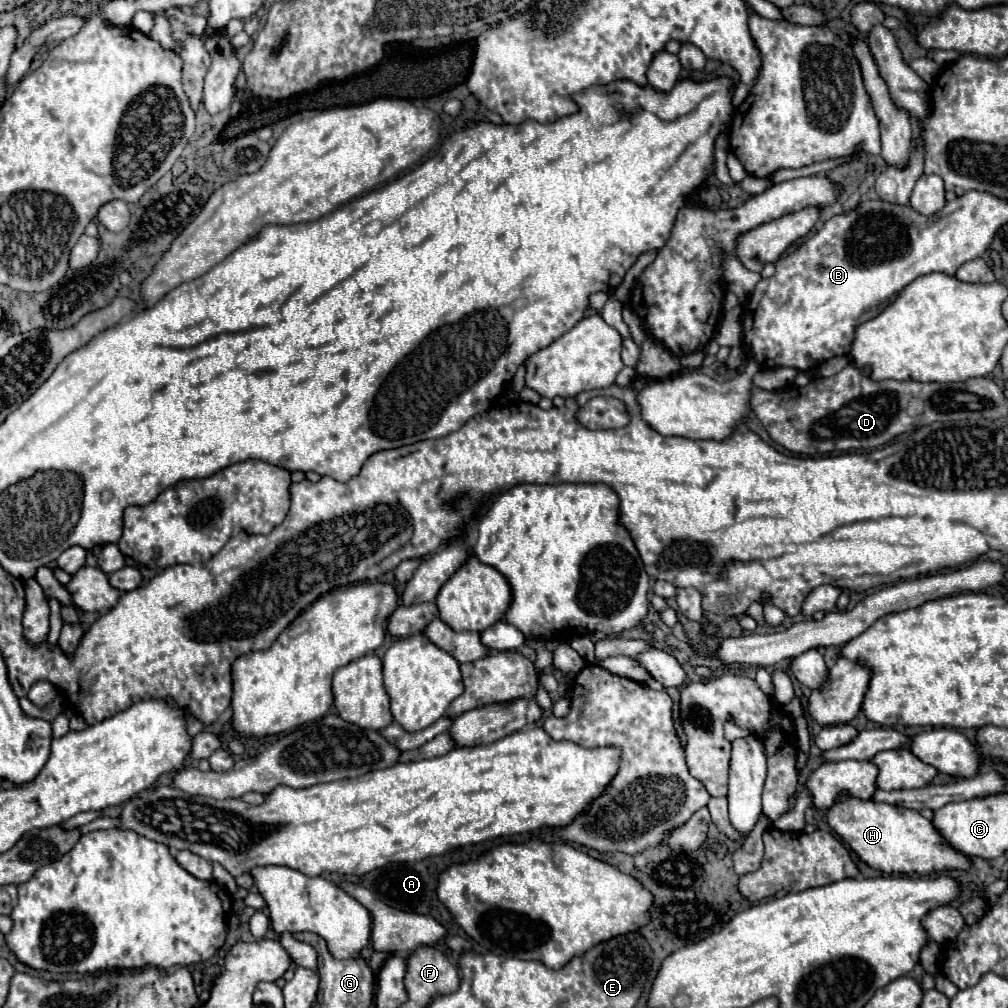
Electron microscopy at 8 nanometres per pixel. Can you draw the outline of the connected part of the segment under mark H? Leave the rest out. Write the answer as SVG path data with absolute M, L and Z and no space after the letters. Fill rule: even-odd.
M845 792L839 794L835 804L827 808L827 824L853 848L853 852L871 868L887 874L933 874L943 870L967 870L969 858L951 848L943 836L933 828L931 820L923 818L917 810L861 800Z

